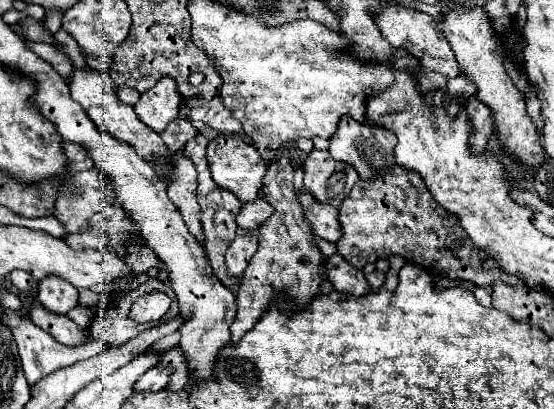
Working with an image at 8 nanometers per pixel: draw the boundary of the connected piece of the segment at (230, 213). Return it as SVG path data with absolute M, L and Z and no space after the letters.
M198 135L194 141L188 141L186 147L184 147L184 153L194 161L196 165L196 171L198 171L198 203L200 203L200 209L202 209L202 231L204 231L204 249L208 253L208 259L210 259L210 265L216 273L216 277L226 283L228 289L232 289L234 285L238 285L236 279L228 279L226 275L226 263L224 263L224 251L230 247L230 243L234 241L236 237L236 231L238 231L238 225L236 225L236 215L240 213L242 209L242 203L236 199L236 195L232 195L228 189L222 189L218 187L212 177L210 177L210 171L208 171L208 163L206 163L206 137Z

